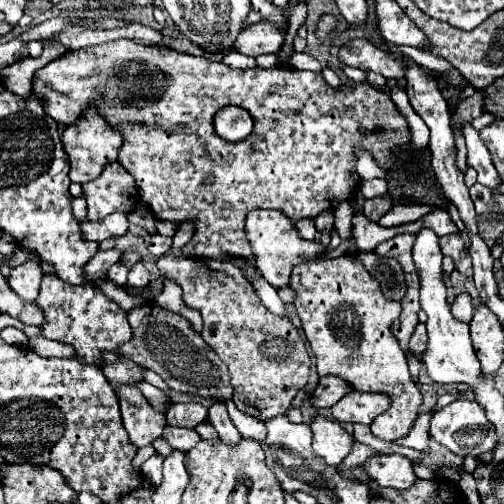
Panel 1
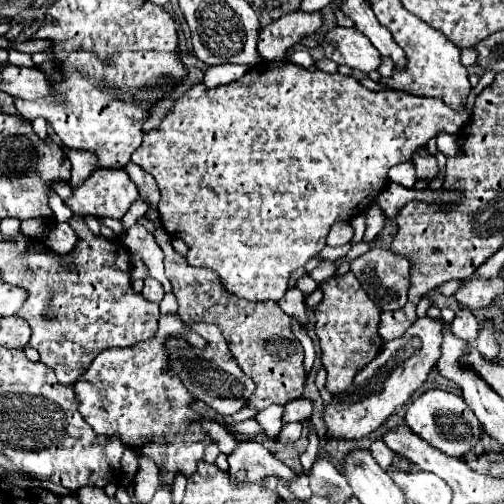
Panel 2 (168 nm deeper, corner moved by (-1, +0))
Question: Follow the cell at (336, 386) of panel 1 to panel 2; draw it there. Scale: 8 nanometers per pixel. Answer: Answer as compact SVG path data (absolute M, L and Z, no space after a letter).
M299 397L291 403L287 403L285 407L285 413L283 413L283 423L289 423L289 421L305 421L309 419L313 413L313 401L311 399L305 399L305 397Z

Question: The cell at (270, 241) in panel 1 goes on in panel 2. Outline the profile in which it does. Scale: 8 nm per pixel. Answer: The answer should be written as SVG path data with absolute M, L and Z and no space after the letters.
M291 287L277 303L279 303L279 307L281 307L287 315L297 317L297 319L303 323L303 327L307 327L305 305L303 305L303 291L299 291L297 287Z

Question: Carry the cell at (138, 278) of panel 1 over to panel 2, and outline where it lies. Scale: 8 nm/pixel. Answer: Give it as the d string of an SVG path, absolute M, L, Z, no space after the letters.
M145 277L145 281L143 281L145 285L143 285L143 297L145 299L149 299L149 301L155 301L155 303L159 303L161 299L163 299L163 295L165 295L165 291L163 291L163 287L161 287L161 283L159 281L155 281L153 277Z

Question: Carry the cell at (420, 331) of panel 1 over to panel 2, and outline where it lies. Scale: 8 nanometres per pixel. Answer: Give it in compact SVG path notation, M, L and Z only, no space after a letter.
M423 317L423 319L417 319L407 331L403 337L399 339L393 339L393 341L387 341L381 351L377 353L377 357L357 373L353 385L341 393L341 395L335 395L331 405L325 409L323 413L323 419L325 419L325 425L329 429L329 435L335 437L335 439L361 439L369 433L373 433L377 427L381 427L389 415L393 415L399 407L403 407L409 397L425 383L429 371L435 367L437 359L439 359L439 349L441 349L441 329L443 329L443 321L441 319L429 319L429 317Z

